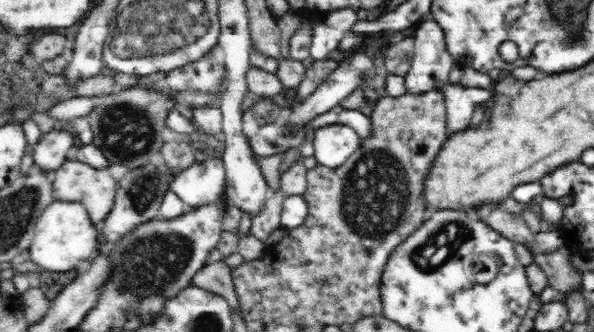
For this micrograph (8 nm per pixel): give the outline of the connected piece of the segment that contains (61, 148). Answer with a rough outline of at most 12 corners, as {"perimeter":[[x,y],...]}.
{"perimeter":[[53,129],[30,148],[34,165],[51,173],[75,145],[71,129]]}

